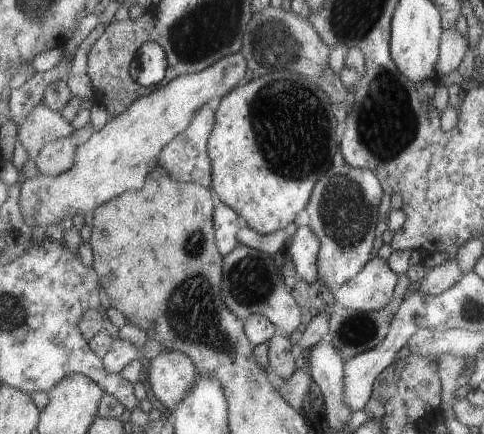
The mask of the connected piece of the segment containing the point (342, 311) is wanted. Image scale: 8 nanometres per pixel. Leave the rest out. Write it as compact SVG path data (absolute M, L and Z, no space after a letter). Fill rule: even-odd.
M401 273L400 277L401 279L399 279L399 285L397 285L393 300L389 305L385 305L383 309L379 309L379 311L363 312L351 310L336 303L333 315L331 315L329 319L330 331L327 337L330 338L331 342L337 346L337 349L343 353L345 359L353 358L361 353L373 350L387 337L393 319L398 313L400 306L403 304L403 297L406 297L405 293L407 293L407 287L411 287L412 283L407 273Z

